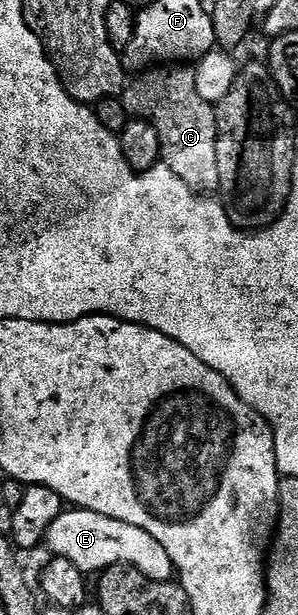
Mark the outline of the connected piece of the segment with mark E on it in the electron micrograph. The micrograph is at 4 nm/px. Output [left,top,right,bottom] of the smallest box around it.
[47,507,175,581]

